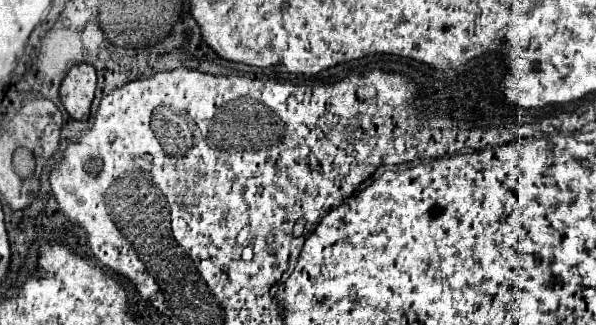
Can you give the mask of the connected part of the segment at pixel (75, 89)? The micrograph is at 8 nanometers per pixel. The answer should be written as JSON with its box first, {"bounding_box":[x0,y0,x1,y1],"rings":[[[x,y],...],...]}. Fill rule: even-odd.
{"bounding_box":[60,63,96,119],"rings":[[[90,63],[74,65],[60,85],[60,99],[72,119],[88,119],[96,91],[96,69]]]}

